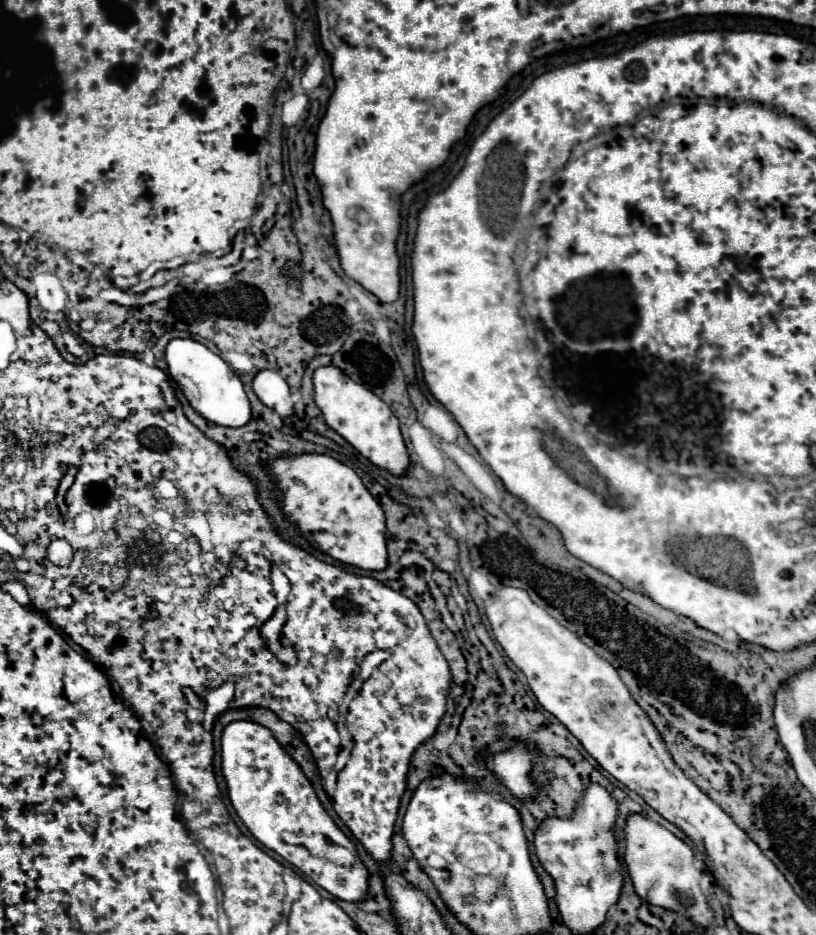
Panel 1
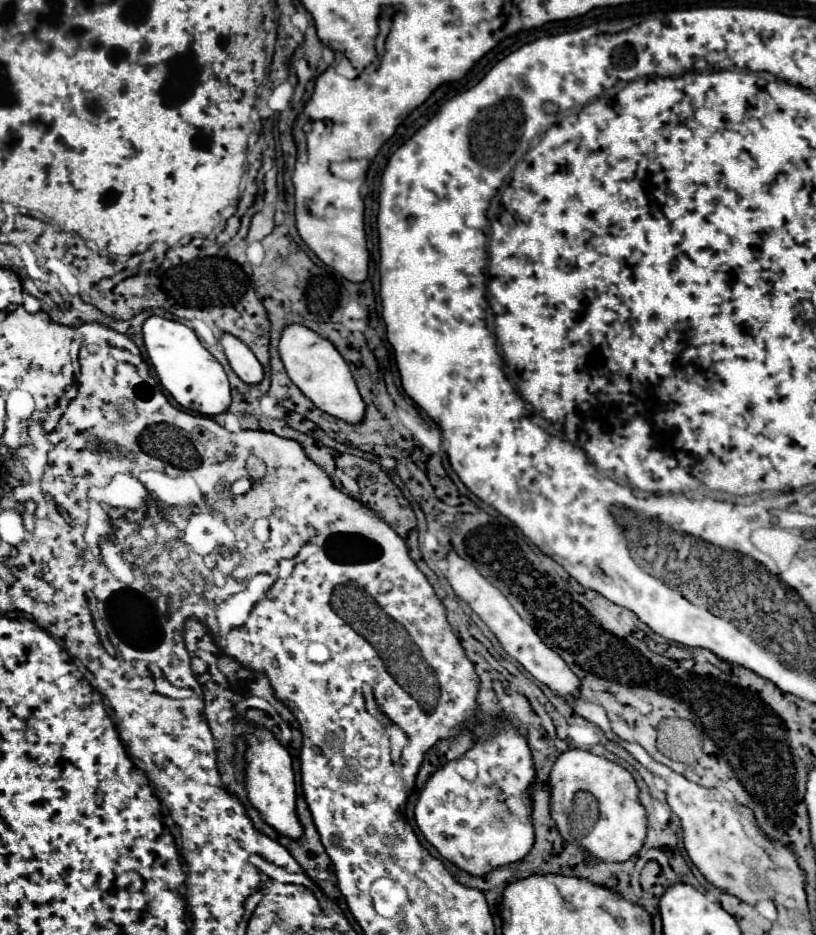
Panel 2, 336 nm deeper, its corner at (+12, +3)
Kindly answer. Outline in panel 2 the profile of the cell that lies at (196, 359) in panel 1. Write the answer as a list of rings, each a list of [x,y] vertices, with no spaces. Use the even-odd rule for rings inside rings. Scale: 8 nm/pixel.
[[[150,316],[142,324],[142,336],[148,360],[152,362],[160,384],[182,408],[204,416],[216,416],[228,410],[230,406],[228,376],[222,364],[200,344],[192,328],[162,316]]]

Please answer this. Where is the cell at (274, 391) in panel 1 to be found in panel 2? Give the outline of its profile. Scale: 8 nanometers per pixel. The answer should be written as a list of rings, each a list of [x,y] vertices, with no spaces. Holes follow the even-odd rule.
[[[222,334],[220,344],[226,352],[226,358],[232,366],[232,370],[238,374],[240,380],[244,380],[246,384],[260,384],[262,382],[262,364],[258,362],[258,358],[252,354],[252,350],[238,340],[232,334]]]

